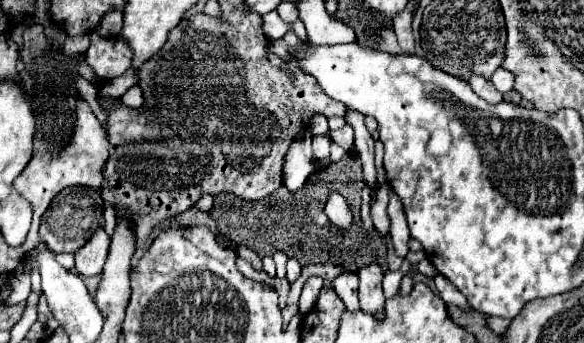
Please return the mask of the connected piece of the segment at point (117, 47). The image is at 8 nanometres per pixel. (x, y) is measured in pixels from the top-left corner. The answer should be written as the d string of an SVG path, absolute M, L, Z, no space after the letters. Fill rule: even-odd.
M97 31L89 33L91 47L87 49L87 63L99 79L109 81L123 75L131 65L131 49L121 39L101 37Z

